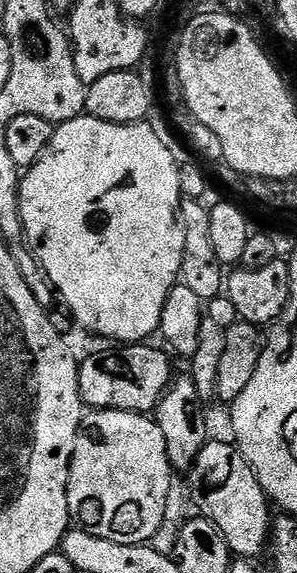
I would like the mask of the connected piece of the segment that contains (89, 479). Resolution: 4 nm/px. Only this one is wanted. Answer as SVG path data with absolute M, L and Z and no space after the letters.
M89 410L80 423L72 464L68 467L68 513L81 528L118 545L151 544L168 511L174 472L166 457L166 440L155 418L139 411Z

